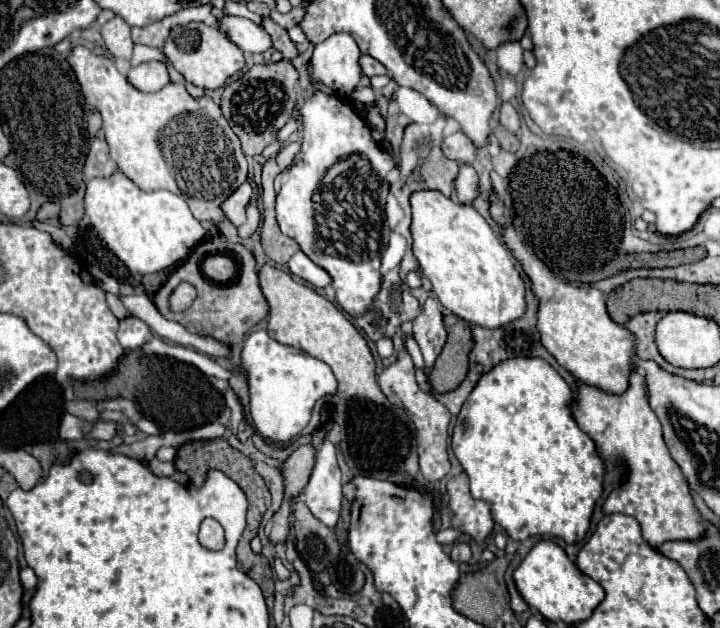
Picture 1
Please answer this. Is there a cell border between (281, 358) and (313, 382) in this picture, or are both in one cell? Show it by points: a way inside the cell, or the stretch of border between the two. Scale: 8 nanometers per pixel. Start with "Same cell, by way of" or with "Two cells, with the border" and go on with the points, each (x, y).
Same cell, by way of (300, 370)

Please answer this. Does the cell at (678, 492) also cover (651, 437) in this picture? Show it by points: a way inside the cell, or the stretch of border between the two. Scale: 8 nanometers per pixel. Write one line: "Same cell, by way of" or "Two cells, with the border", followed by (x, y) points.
Same cell, by way of (665, 465)

